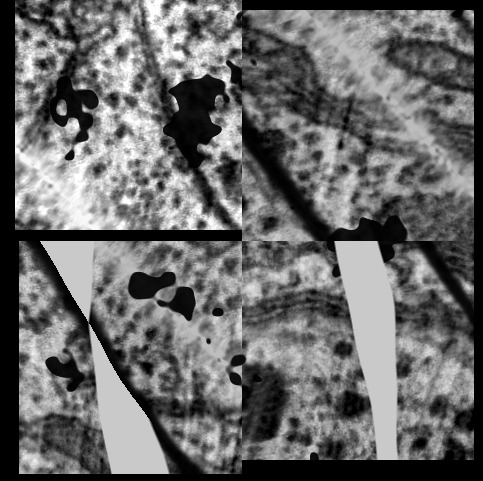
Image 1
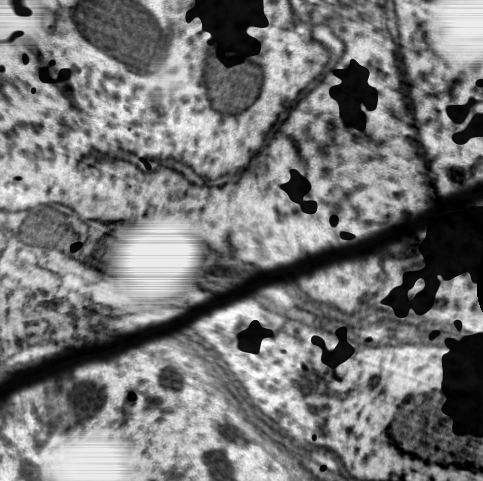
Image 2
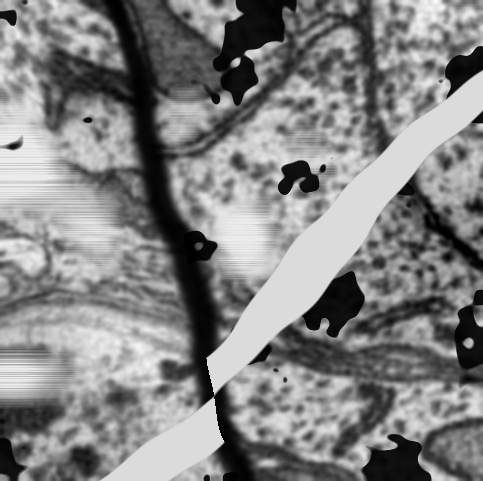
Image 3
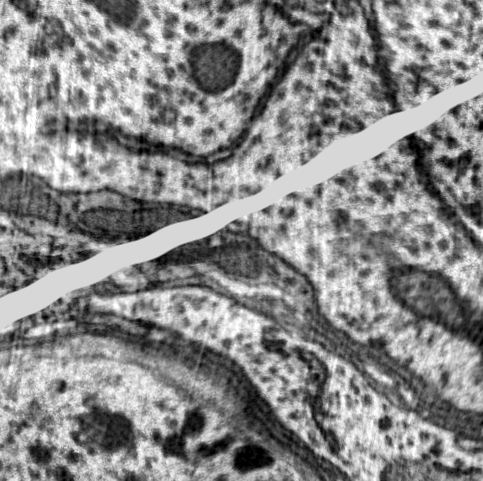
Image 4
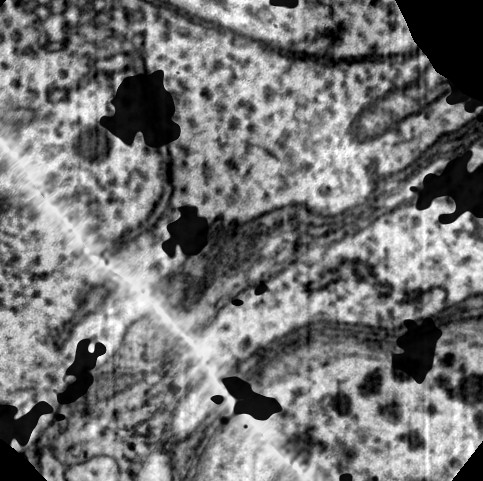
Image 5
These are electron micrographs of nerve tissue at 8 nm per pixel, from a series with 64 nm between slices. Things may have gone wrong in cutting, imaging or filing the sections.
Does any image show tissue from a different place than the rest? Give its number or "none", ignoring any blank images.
none

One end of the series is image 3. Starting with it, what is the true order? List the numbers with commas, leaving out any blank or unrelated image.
3, 2, 4, 5, 1

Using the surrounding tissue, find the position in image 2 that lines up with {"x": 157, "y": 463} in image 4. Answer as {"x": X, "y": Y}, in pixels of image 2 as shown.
{"x": 136, "y": 421}

